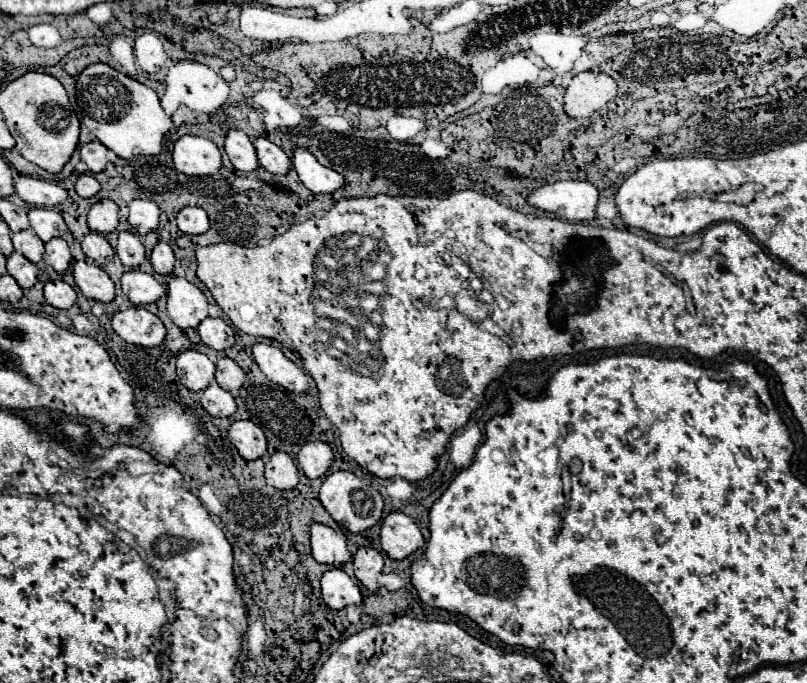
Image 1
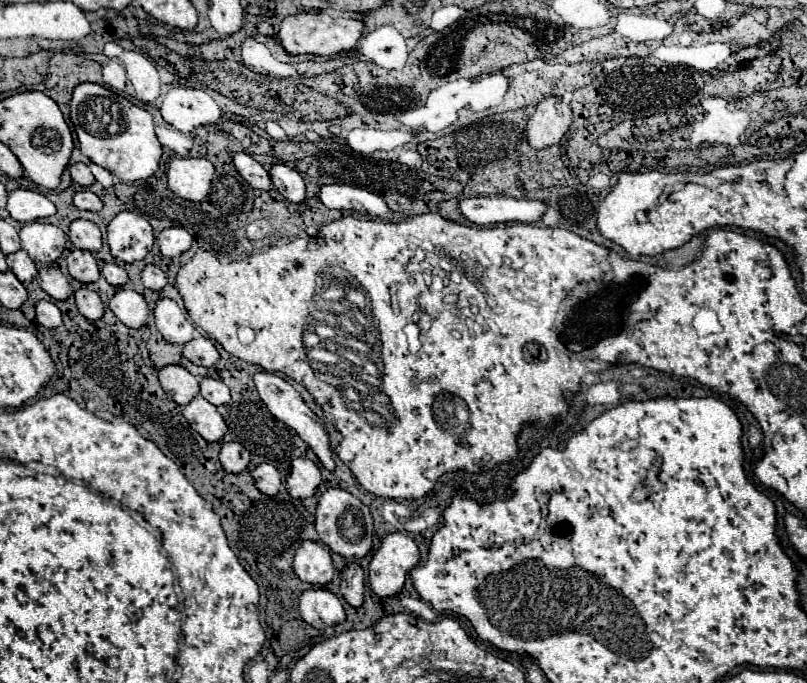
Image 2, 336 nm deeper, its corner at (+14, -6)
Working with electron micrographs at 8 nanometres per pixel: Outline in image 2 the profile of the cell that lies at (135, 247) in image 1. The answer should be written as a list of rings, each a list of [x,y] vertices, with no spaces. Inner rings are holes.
[[[116,262],[106,264],[106,266],[102,268],[102,276],[104,276],[106,282],[112,284],[114,288],[122,288],[122,286],[128,282],[128,274],[126,274],[124,266],[120,266],[120,264],[116,264]]]

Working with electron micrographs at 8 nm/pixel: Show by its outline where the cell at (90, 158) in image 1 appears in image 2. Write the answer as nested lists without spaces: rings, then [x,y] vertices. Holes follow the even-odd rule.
[[[82,162],[72,164],[72,166],[70,166],[70,174],[72,174],[72,180],[74,180],[76,184],[80,184],[80,186],[90,186],[90,184],[94,184],[94,176],[92,176],[90,168],[88,168],[86,164],[82,164]]]

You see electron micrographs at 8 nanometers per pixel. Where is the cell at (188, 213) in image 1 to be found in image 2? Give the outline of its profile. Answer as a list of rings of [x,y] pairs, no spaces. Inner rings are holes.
[[[164,228],[158,234],[158,246],[162,256],[166,258],[178,258],[182,252],[186,252],[192,246],[192,236],[184,228]]]

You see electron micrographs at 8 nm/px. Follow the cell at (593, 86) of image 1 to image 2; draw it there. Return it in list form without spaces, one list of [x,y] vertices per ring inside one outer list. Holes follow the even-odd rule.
[[[546,96],[534,110],[532,118],[526,124],[528,144],[536,150],[548,148],[566,134],[572,124],[572,110],[562,98]]]

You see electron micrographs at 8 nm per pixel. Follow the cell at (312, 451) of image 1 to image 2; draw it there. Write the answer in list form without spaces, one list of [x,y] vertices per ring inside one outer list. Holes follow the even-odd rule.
[[[296,458],[292,462],[292,470],[286,478],[288,492],[290,492],[292,498],[310,498],[310,496],[314,496],[320,482],[322,482],[320,468],[312,460]]]

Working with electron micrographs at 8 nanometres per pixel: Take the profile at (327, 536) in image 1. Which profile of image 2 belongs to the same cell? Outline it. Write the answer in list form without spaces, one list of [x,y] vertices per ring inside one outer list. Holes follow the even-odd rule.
[[[312,540],[302,542],[294,556],[294,572],[302,582],[312,586],[326,586],[334,578],[334,562],[330,552]]]

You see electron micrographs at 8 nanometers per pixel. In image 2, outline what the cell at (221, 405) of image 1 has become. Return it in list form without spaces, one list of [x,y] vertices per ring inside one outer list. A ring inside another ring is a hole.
[[[200,394],[182,408],[182,414],[190,422],[190,426],[210,444],[222,440],[222,436],[228,430],[226,422],[222,420],[222,416],[216,410],[216,406],[210,404],[208,400],[204,400]]]

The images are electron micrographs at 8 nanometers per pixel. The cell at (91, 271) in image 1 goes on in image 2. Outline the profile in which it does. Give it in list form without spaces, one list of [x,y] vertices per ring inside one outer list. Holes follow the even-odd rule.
[[[80,288],[80,290],[76,290],[74,298],[76,298],[76,308],[84,318],[94,322],[94,320],[100,320],[104,316],[104,304],[94,290]]]

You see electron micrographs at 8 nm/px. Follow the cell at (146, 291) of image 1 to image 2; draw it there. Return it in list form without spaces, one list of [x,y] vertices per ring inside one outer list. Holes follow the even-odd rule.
[[[118,290],[110,300],[110,310],[128,326],[142,328],[148,322],[148,306],[142,294],[134,290]]]

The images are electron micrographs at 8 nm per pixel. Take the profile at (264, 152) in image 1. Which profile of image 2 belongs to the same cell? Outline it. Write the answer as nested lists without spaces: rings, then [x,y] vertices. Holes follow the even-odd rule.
[[[276,164],[276,166],[272,166],[270,176],[272,176],[274,188],[286,200],[290,200],[290,202],[302,202],[306,198],[304,180],[302,180],[302,176],[294,168],[290,168],[286,164]]]

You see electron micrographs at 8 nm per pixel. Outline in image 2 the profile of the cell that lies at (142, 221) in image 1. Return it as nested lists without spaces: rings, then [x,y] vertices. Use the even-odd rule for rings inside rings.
[[[120,212],[108,224],[106,242],[110,254],[120,262],[144,260],[154,244],[154,230],[142,216],[134,212]]]

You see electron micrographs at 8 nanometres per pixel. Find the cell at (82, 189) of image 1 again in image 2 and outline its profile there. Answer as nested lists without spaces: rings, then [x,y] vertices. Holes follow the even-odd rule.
[[[88,188],[74,194],[74,204],[76,204],[78,210],[92,210],[92,212],[102,210],[102,206],[104,206],[102,200],[94,192],[90,192]]]

